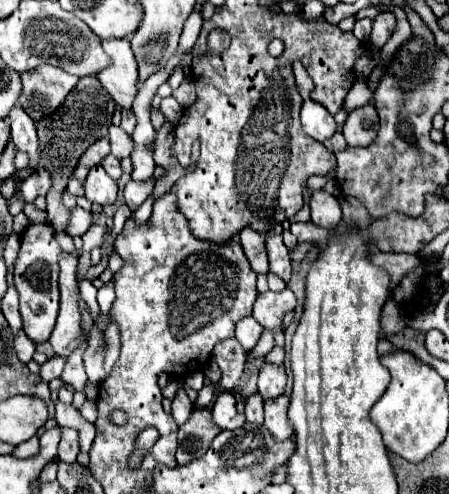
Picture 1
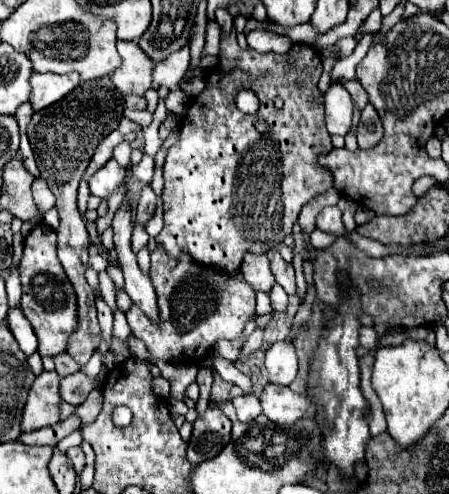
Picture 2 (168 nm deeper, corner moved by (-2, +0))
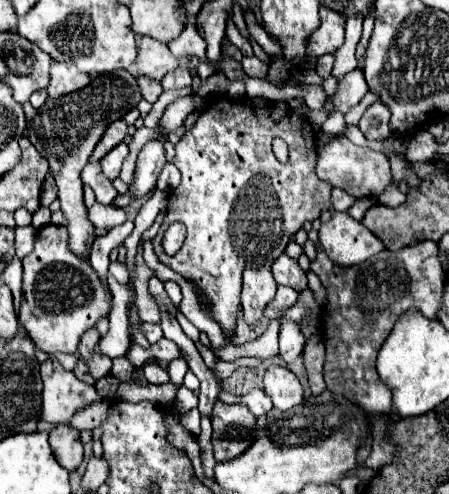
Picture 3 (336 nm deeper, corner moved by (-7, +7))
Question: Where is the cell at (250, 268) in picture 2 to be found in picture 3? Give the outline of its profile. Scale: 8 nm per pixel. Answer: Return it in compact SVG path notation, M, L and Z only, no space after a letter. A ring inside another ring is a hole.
M270 266L244 270L242 310L248 324L256 324L262 318L262 310L274 298L276 286L278 284L270 272Z

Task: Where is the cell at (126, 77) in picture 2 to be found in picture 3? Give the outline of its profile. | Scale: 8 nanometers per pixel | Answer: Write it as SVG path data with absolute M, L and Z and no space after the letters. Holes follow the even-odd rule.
M136 36L138 38L138 56L134 60L134 72L136 76L146 76L150 80L162 80L166 72L178 68L176 56L168 52L168 46L152 40L148 36Z

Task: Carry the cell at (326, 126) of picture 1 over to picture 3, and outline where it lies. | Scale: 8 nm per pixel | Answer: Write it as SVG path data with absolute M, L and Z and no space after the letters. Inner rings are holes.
M352 70L348 72L340 84L338 84L338 90L330 96L330 104L334 110L342 112L342 114L348 114L350 108L354 108L362 96L368 92L368 84L364 80L364 74L362 70Z

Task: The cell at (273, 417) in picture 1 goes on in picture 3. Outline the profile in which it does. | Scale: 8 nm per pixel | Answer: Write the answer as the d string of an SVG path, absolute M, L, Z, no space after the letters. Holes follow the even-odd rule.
M270 366L264 374L264 392L272 398L274 408L292 410L304 402L302 386L296 376L284 366Z

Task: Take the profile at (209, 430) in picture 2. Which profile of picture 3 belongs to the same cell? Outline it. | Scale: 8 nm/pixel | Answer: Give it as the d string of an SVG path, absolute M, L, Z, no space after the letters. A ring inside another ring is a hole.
M216 402L212 408L212 446L216 462L230 460L248 448L252 442L252 432L256 418L248 412L248 408L228 406L224 402Z

